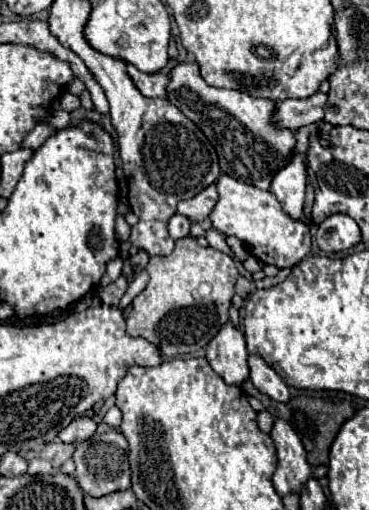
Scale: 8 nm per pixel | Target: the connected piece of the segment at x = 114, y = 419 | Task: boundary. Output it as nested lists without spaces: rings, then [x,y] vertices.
[[[117,406],[109,408],[109,410],[105,412],[105,416],[103,416],[103,422],[105,422],[107,426],[111,426],[111,428],[119,428],[119,424],[121,424],[121,410],[119,410]]]

